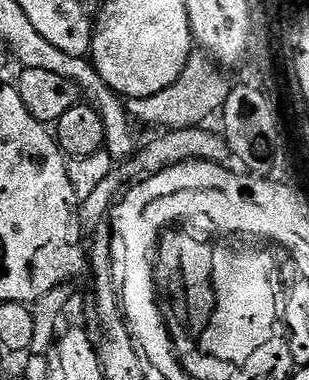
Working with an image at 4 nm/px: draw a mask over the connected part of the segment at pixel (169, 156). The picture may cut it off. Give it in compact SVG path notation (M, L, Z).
M203 126L173 128L160 134L162 135L148 142L146 147L141 146L130 158L115 160L105 173L104 179L94 187L94 191L83 198L79 212L81 226L87 232L95 232L96 228L105 222L117 196L136 180L162 172L166 168L184 163L186 160L205 159L208 162L224 163L232 155L225 138L219 132L212 133Z

